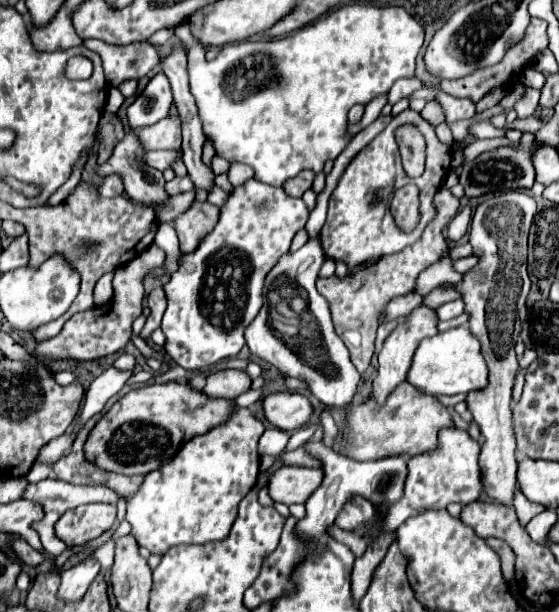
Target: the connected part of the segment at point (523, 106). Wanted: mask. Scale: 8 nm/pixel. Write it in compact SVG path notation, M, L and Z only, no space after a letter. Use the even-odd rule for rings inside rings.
M526 88L526 94L520 102L516 102L514 110L518 114L518 118L528 118L528 116L534 116L536 114L536 108L538 108L538 100L540 100L540 90L532 90L532 88Z

